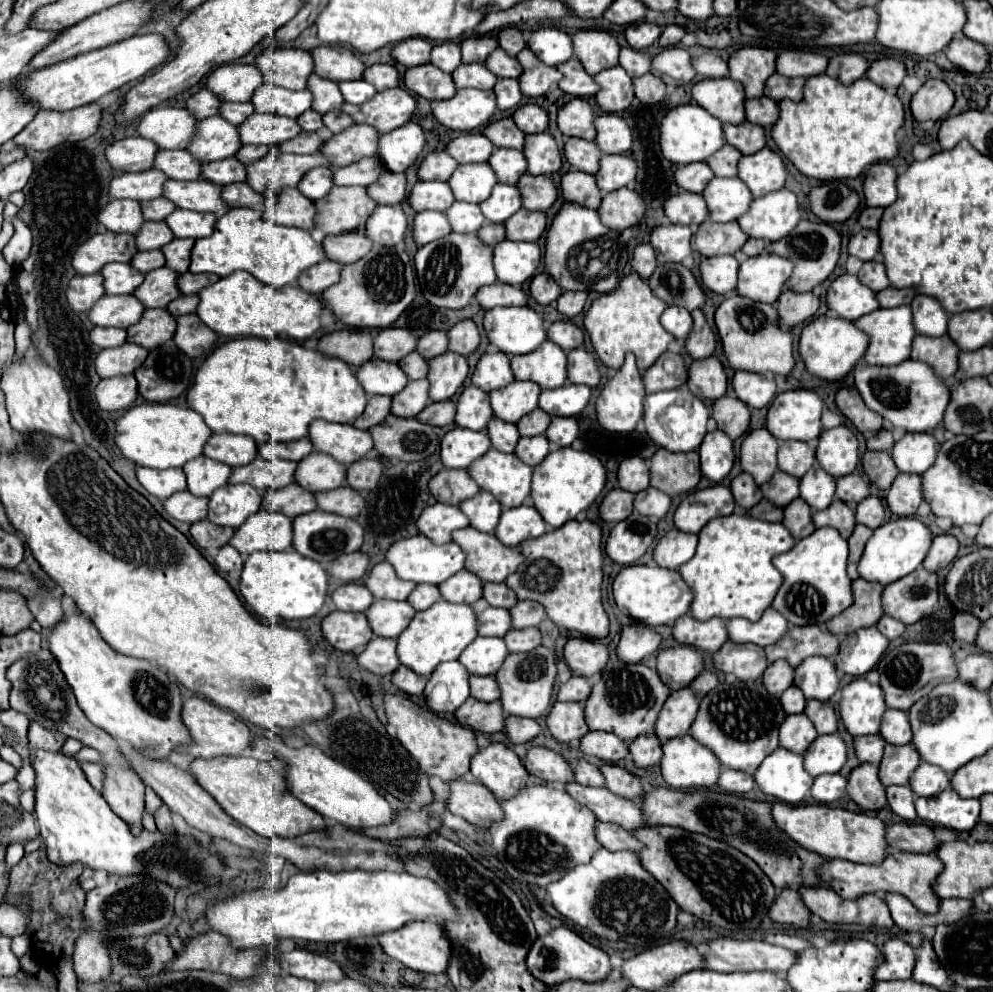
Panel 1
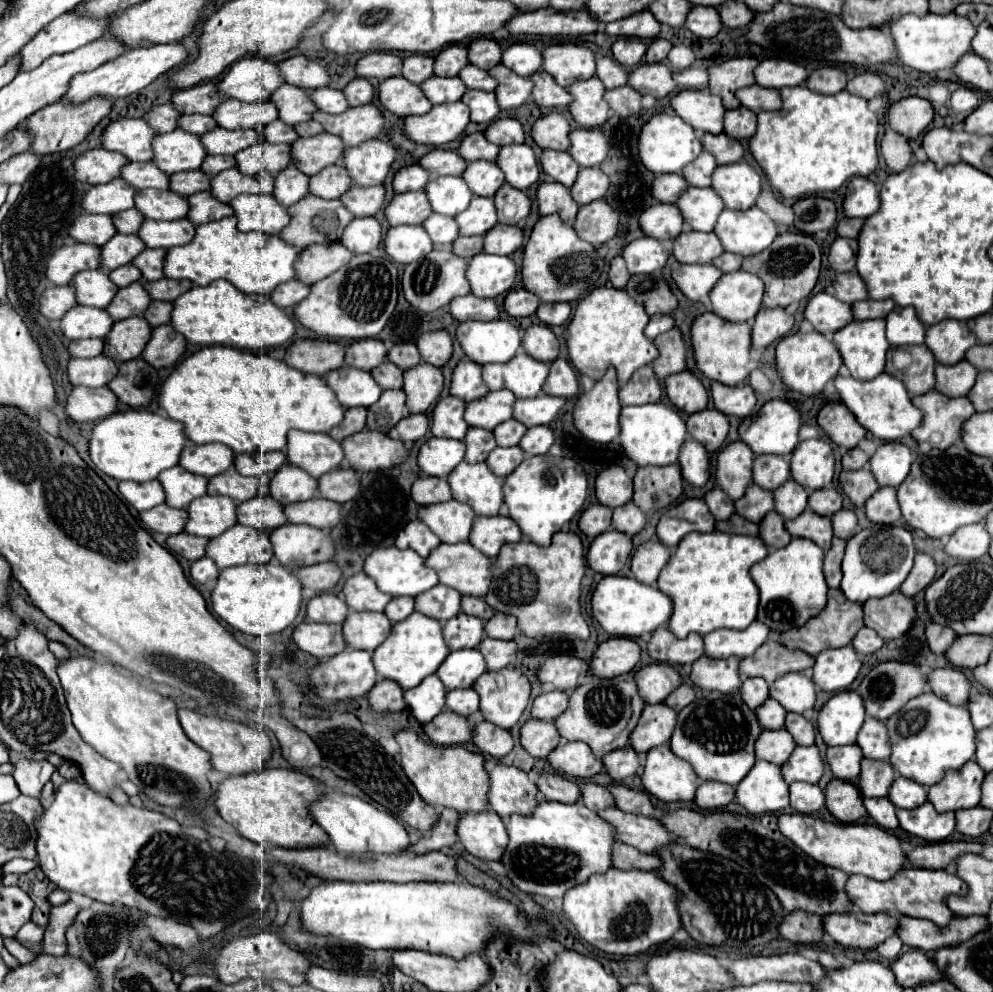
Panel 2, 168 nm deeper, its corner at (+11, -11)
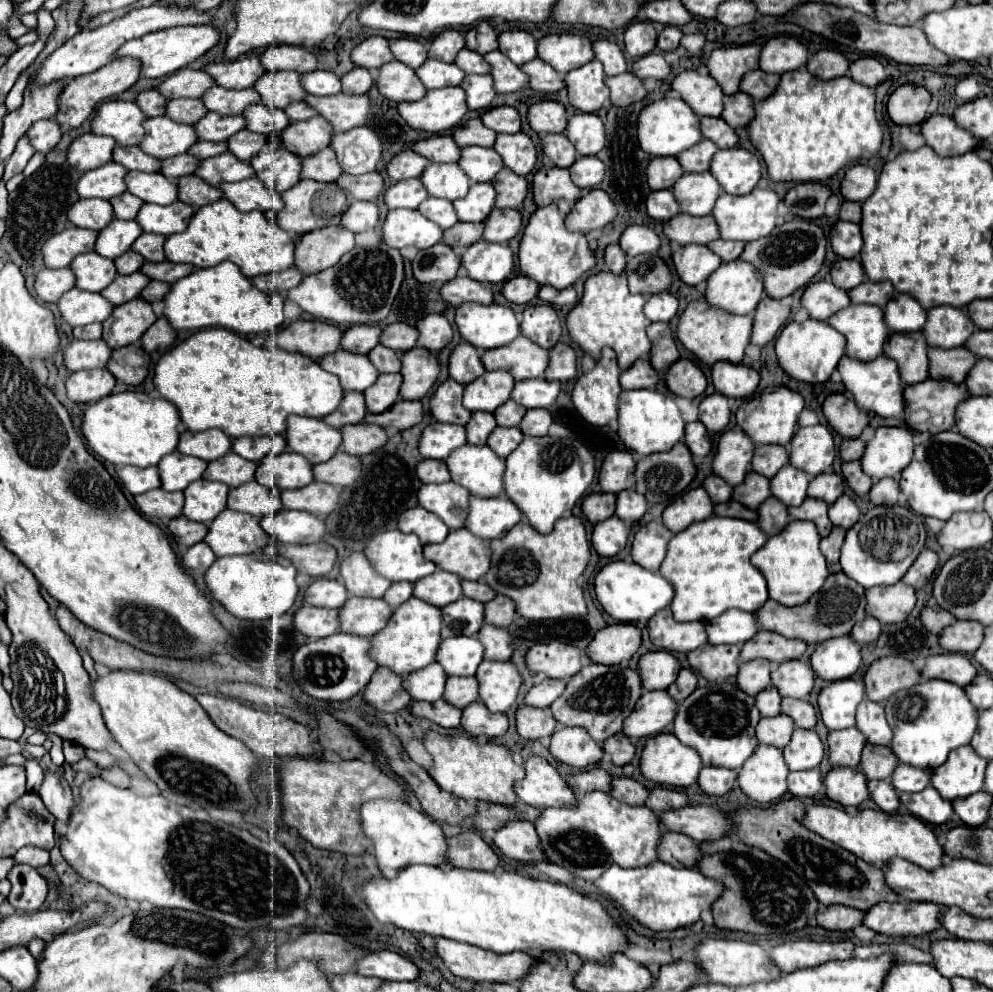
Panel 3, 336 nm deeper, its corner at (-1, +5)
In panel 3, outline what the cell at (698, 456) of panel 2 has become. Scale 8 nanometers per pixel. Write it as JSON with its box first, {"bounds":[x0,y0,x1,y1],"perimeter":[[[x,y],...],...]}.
{"bounds":[686,422,712,458],"perimeter":[[[690,422],[690,424],[686,424],[686,446],[698,458],[704,458],[704,456],[710,454],[712,444],[710,444],[706,426],[702,422]]]}

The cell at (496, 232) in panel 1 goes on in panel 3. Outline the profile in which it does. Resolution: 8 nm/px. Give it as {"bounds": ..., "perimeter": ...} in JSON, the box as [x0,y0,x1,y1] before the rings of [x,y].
{"bounds":[444,222,484,252],"perimeter":[[[458,222],[452,228],[448,228],[444,232],[444,242],[452,248],[456,248],[456,252],[462,252],[464,248],[472,246],[474,242],[482,240],[484,234],[484,224],[468,224],[468,222]]]}

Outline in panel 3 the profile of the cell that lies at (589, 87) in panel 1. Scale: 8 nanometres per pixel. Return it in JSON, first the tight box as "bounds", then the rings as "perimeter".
{"bounds":[520,58,564,94],"perimeter":[[[540,58],[530,60],[528,64],[522,64],[520,68],[530,76],[530,88],[538,92],[552,94],[564,88],[564,76],[560,76],[548,62]]]}

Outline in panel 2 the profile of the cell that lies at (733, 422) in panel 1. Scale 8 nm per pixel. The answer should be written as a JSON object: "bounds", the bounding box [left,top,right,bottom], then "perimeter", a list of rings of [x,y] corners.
{"bounds":[686,410,728,452],"perimeter":[[[700,410],[694,412],[688,420],[686,420],[686,428],[688,434],[698,440],[700,444],[704,444],[704,448],[708,452],[714,452],[722,446],[722,442],[728,436],[728,418],[722,412],[712,410]]]}

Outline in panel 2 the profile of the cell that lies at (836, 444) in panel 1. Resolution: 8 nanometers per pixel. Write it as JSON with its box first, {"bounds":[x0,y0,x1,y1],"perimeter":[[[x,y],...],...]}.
{"bounds":[790,440,834,490],"perimeter":[[[804,440],[790,456],[792,478],[808,488],[818,490],[832,484],[834,476],[834,454],[826,440]]]}

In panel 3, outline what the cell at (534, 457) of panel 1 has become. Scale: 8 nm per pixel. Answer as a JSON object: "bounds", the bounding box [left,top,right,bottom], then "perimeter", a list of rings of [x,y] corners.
{"bounds":[488,426,524,458],"perimeter":[[[498,426],[488,438],[488,446],[500,458],[508,458],[510,452],[514,452],[518,448],[522,438],[524,438],[524,434],[520,432],[520,428],[502,428],[502,426]]]}

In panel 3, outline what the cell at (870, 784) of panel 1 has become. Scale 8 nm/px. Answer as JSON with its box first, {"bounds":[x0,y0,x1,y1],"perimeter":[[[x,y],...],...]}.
{"bounds":[824,768,870,806],"perimeter":[[[832,768],[826,774],[824,784],[828,798],[842,806],[860,806],[870,796],[866,776],[854,768]]]}

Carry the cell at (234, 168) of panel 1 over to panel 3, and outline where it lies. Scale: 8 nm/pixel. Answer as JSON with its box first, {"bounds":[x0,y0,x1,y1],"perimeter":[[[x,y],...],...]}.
{"bounds":[162,154,200,178],"perimeter":[[[180,154],[180,156],[172,156],[162,160],[162,174],[166,178],[182,178],[182,176],[190,176],[198,170],[200,166],[200,158],[192,156],[192,154]]]}

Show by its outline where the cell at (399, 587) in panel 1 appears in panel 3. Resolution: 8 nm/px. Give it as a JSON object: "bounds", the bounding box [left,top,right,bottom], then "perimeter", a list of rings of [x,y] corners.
{"bounds":[340,552,390,598],"perimeter":[[[354,552],[340,564],[340,576],[346,584],[346,590],[350,596],[376,596],[382,598],[384,592],[390,588],[390,580],[384,580],[372,564],[368,564],[368,558],[362,552]]]}

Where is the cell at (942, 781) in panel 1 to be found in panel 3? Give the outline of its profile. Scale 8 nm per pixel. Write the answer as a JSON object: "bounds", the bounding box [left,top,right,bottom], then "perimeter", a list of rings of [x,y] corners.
{"bounds":[892,764,930,792],"perimeter":[[[898,764],[892,774],[892,786],[898,792],[920,792],[930,786],[930,774],[922,768],[912,768],[910,764]]]}

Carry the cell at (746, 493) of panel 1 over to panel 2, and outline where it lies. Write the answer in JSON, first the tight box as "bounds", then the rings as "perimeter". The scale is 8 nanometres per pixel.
{"bounds":[704,488,734,520],"perimeter":[[[712,488],[710,492],[706,492],[704,502],[716,520],[724,520],[734,514],[734,502],[720,488]]]}

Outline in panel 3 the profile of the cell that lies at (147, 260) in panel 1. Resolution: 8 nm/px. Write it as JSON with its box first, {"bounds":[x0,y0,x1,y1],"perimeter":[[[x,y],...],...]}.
{"bounds":[114,250,144,274],"perimeter":[[[128,250],[120,258],[116,258],[114,264],[116,264],[116,268],[118,268],[120,274],[134,274],[134,272],[138,272],[138,268],[142,268],[144,258],[138,252]]]}

